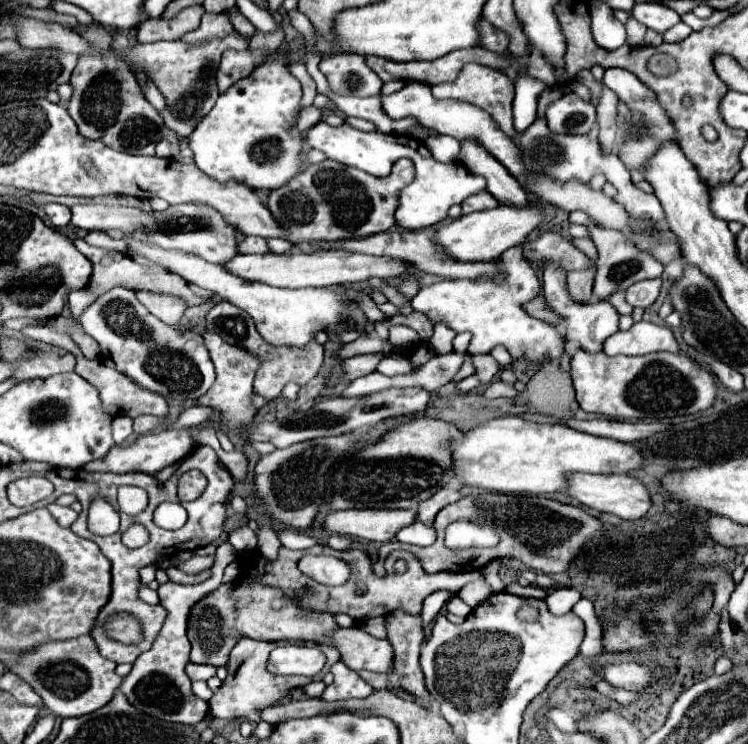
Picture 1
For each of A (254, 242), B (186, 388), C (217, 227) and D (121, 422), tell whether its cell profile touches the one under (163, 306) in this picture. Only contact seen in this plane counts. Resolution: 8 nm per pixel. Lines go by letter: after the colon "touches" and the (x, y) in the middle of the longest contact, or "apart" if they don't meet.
A: apart
B: touches (152, 313)
C: apart
D: apart

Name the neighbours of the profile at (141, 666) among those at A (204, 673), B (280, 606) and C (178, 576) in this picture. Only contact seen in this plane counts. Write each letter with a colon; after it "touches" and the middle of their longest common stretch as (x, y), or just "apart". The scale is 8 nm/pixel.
A: touches (187, 674)
B: touches (188, 619)
C: touches (191, 584)

